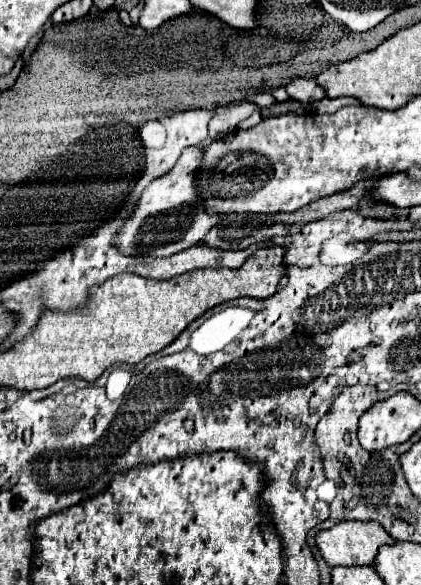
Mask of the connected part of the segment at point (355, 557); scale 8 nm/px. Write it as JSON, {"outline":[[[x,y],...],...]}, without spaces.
{"outline":[[[345,522],[337,524],[335,528],[321,530],[315,536],[317,546],[321,550],[321,556],[327,560],[329,566],[371,566],[379,548],[383,544],[393,544],[395,538],[389,536],[389,532],[377,524],[377,522]]]}

